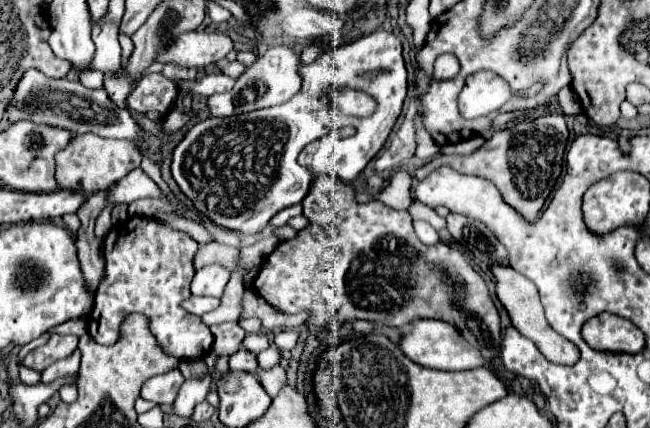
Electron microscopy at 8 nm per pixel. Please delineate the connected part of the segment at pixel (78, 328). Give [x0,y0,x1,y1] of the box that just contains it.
[51,318,87,336]

